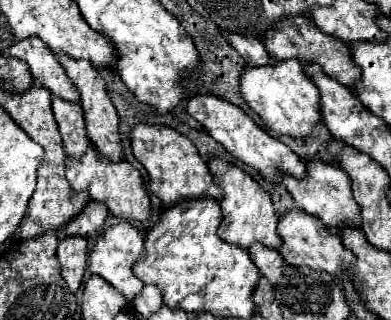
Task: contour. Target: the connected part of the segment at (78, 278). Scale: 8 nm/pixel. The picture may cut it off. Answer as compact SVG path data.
M61 237L59 239L57 259L61 263L61 273L71 293L77 293L83 281L83 275L87 269L87 251L89 251L89 243L83 237Z

